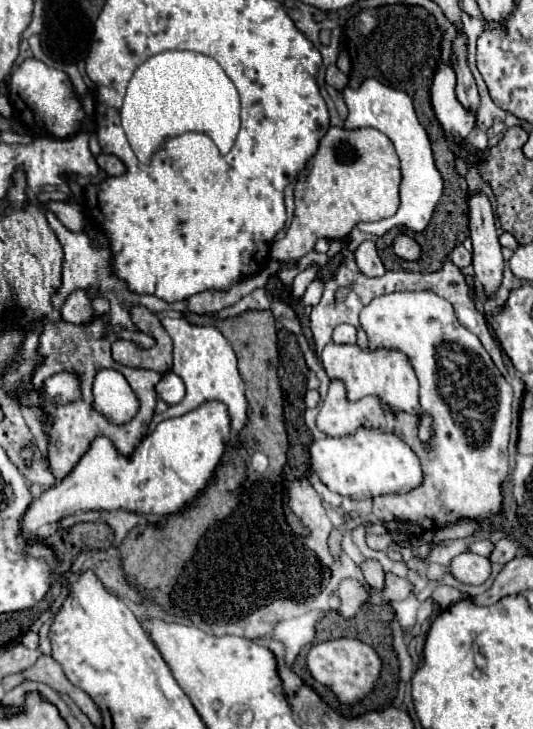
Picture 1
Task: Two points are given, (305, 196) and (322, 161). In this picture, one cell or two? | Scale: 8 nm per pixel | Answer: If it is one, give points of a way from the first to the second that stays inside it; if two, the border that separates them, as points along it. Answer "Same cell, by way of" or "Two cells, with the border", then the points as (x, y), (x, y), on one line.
Same cell, by way of (315, 196)

